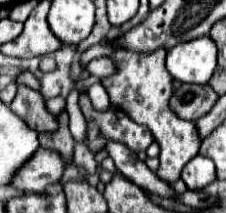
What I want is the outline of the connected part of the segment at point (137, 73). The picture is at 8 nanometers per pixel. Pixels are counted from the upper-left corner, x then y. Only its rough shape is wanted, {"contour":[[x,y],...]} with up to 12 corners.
{"contour":[[116,50],[104,78],[114,108],[150,128],[158,178],[172,184],[198,154],[194,122],[168,106],[166,50]]}

